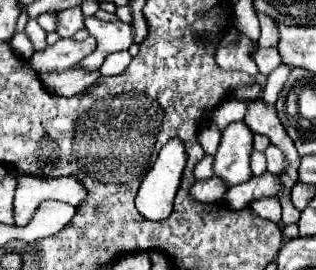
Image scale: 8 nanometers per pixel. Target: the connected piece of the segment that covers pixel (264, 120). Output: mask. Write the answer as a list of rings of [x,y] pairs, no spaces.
[[[255,100],[249,104],[247,108],[247,114],[245,114],[245,120],[247,128],[251,132],[259,132],[259,134],[265,134],[269,136],[269,140],[279,148],[283,150],[285,154],[285,172],[279,176],[282,183],[282,190],[279,192],[279,202],[283,206],[283,222],[285,224],[295,224],[299,220],[299,210],[295,210],[291,206],[291,190],[294,184],[298,180],[298,167],[300,164],[300,156],[295,147],[295,142],[289,138],[289,134],[283,130],[277,114],[275,114],[275,108],[269,108],[265,102],[261,100]]]

